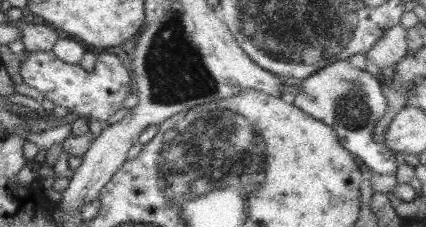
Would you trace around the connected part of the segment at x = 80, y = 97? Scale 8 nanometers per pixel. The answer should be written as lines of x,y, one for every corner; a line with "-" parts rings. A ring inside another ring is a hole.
53,49
28,54
28,60
21,62
20,74
28,86
42,92
44,99
56,106
64,106
70,114
78,114
86,120
99,120
105,125
114,116
124,100
134,92
133,78
128,68
114,54
100,54
92,72
87,72
79,64
66,64
53,54

